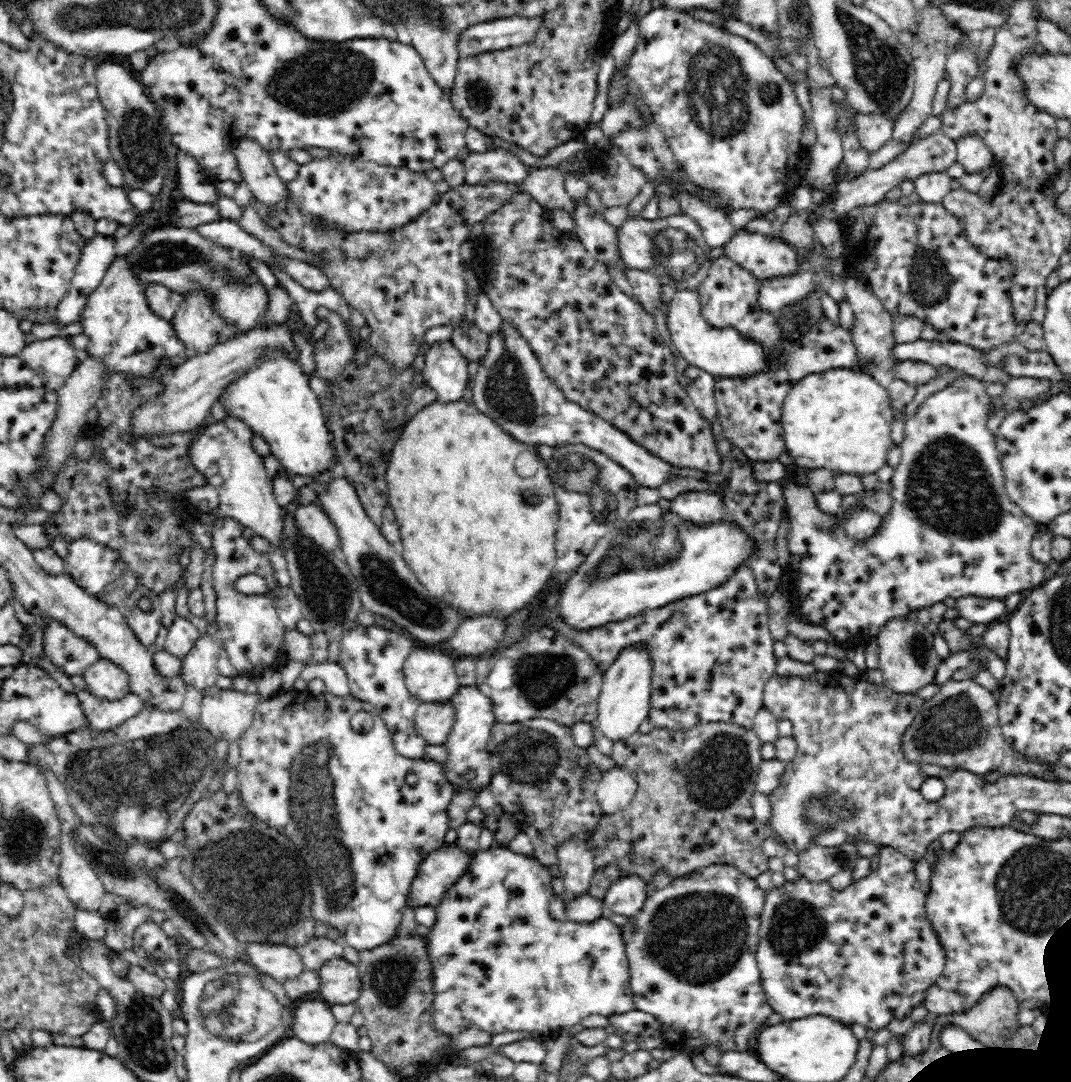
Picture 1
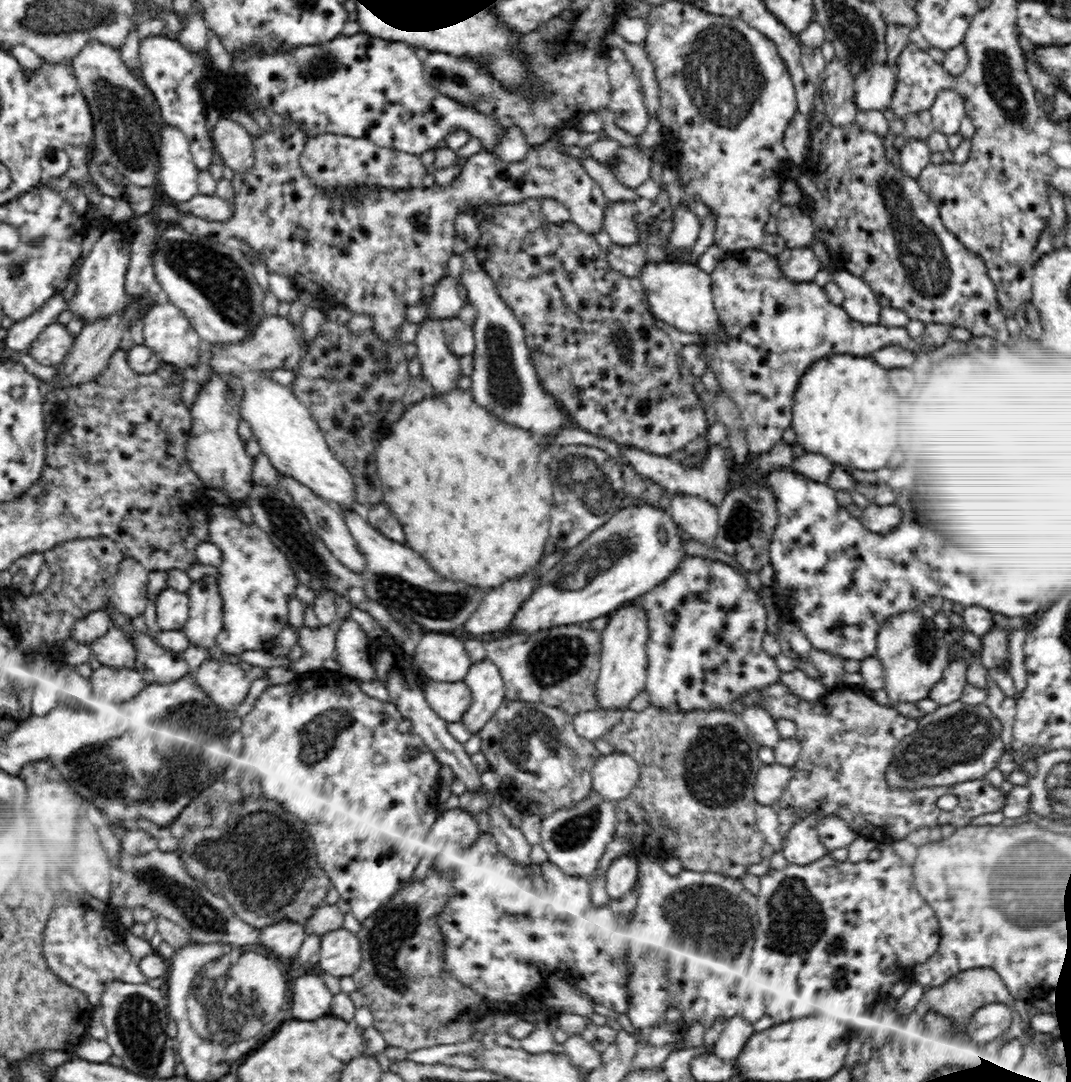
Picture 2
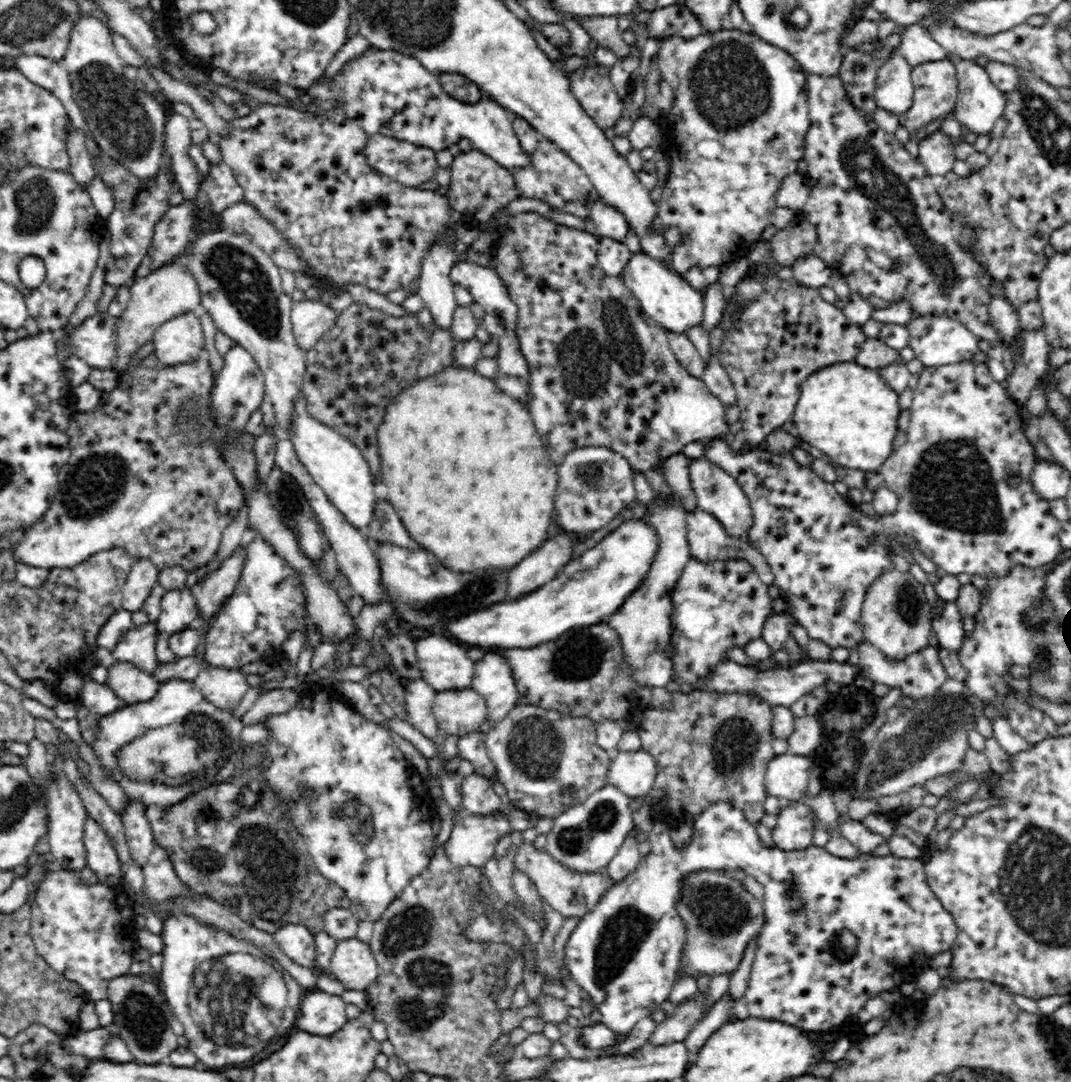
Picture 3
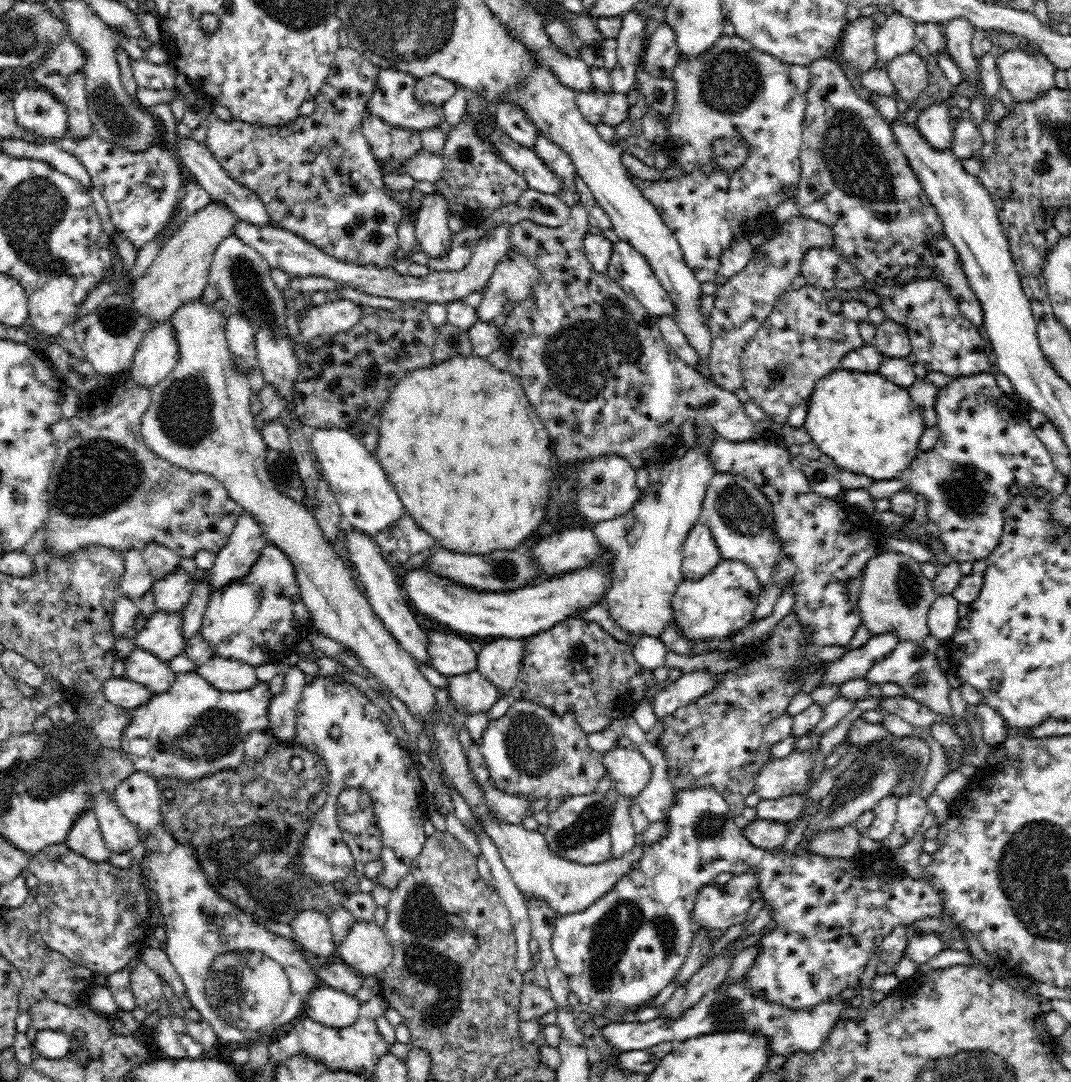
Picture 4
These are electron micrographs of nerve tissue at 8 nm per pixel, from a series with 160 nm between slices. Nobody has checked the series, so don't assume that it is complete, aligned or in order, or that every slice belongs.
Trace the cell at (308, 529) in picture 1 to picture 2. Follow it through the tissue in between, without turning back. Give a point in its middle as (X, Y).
(328, 524)

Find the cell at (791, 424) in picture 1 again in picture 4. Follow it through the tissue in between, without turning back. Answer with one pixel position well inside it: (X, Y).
(870, 426)

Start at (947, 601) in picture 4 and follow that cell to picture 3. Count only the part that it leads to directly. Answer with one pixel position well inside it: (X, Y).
(949, 629)

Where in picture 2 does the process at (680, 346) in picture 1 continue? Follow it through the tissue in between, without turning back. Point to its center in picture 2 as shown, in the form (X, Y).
(681, 294)

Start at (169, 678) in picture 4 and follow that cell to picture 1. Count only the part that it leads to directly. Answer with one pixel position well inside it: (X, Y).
(103, 715)

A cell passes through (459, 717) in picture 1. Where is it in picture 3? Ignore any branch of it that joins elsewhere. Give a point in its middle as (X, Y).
(492, 679)

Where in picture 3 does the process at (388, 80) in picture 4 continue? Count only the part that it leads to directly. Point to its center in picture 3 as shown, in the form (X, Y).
(388, 93)

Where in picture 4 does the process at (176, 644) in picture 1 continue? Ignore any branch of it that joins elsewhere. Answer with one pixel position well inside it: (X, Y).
(172, 594)

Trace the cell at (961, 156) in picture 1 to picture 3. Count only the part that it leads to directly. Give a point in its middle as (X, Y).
(979, 104)

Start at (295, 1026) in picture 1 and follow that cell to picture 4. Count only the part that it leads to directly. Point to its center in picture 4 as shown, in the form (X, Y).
(329, 1006)

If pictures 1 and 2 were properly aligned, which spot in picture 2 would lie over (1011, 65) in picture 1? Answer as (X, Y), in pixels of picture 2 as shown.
(981, 45)

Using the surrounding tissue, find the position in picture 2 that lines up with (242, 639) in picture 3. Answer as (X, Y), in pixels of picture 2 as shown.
(242, 626)

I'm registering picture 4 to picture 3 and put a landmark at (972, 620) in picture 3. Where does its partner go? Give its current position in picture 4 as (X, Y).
(980, 622)

